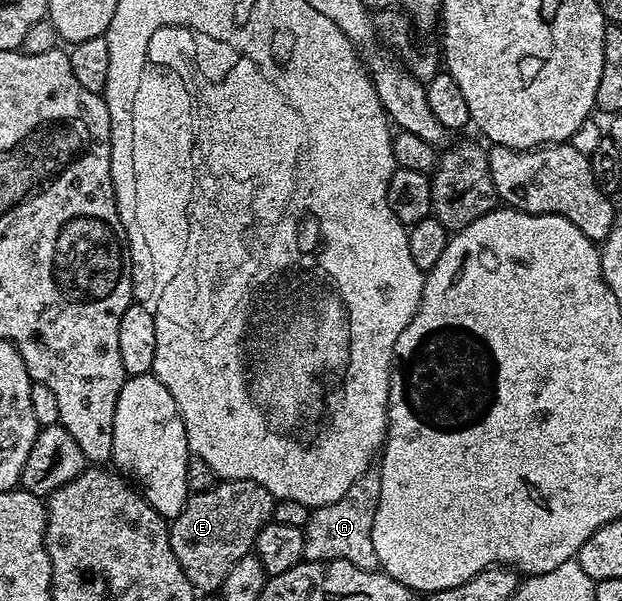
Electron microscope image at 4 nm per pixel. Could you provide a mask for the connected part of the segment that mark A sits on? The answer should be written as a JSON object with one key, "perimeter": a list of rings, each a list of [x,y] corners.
{"perimeter":[[[370,467],[367,472],[351,486],[350,493],[323,508],[313,509],[310,520],[306,523],[307,561],[312,560],[347,560],[357,568],[374,570],[378,568],[376,546],[372,546],[372,522],[380,498],[380,471]]]}

